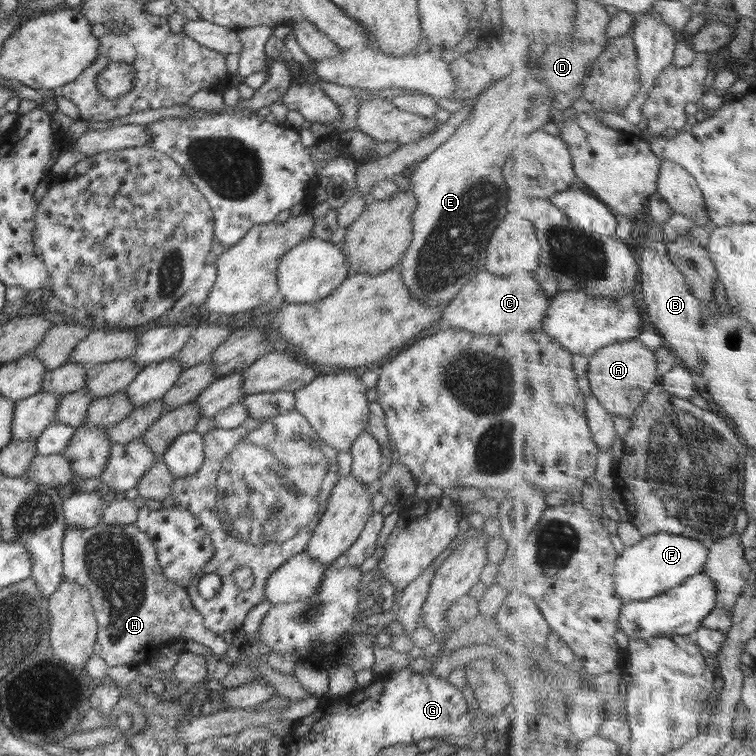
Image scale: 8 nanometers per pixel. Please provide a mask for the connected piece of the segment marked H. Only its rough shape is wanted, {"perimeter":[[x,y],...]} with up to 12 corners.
{"perimeter":[[66,524],[63,576],[87,588],[94,654],[156,659],[176,638],[225,657],[186,586],[132,524]]}

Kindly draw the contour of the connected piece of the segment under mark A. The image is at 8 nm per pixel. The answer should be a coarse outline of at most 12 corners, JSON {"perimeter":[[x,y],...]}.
{"perimeter":[[639,339],[602,348],[588,376],[614,417],[632,419],[660,382]]}

